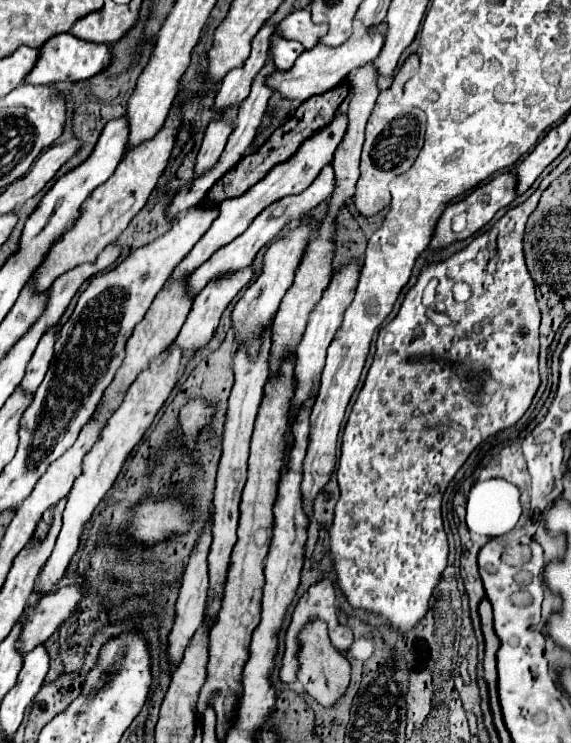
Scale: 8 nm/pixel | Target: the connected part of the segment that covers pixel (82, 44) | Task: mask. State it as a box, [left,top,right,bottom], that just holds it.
[25,32,107,84]

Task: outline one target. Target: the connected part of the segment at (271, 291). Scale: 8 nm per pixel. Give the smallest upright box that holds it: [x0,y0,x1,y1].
[231,226,309,360]

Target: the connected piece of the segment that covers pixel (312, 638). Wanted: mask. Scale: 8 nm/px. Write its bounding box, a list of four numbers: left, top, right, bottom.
[299,620,351,708]

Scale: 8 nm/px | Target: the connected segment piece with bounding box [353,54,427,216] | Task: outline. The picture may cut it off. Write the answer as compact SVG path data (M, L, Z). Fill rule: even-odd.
M411 54L403 62L397 76L393 78L393 84L389 86L389 90L379 94L373 114L369 116L363 154L361 154L361 176L357 180L357 192L353 196L355 206L363 216L375 216L385 206L389 206L389 202L391 202L391 194L387 188L389 180L393 180L397 174L407 172L413 166L413 162L417 160L419 150L423 148L425 124L427 124L425 112L419 108L401 106L403 86L413 74L417 74L417 70L419 70L419 54Z

